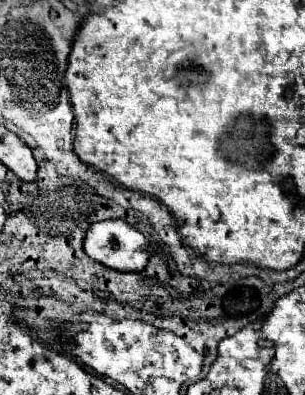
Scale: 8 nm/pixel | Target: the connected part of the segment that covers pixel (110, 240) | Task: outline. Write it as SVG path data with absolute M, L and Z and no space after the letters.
M109 219L109 221L99 221L91 225L89 231L85 233L83 249L91 259L115 271L143 271L143 267L149 263L149 257L151 257L147 237L137 227L133 227L123 219Z

